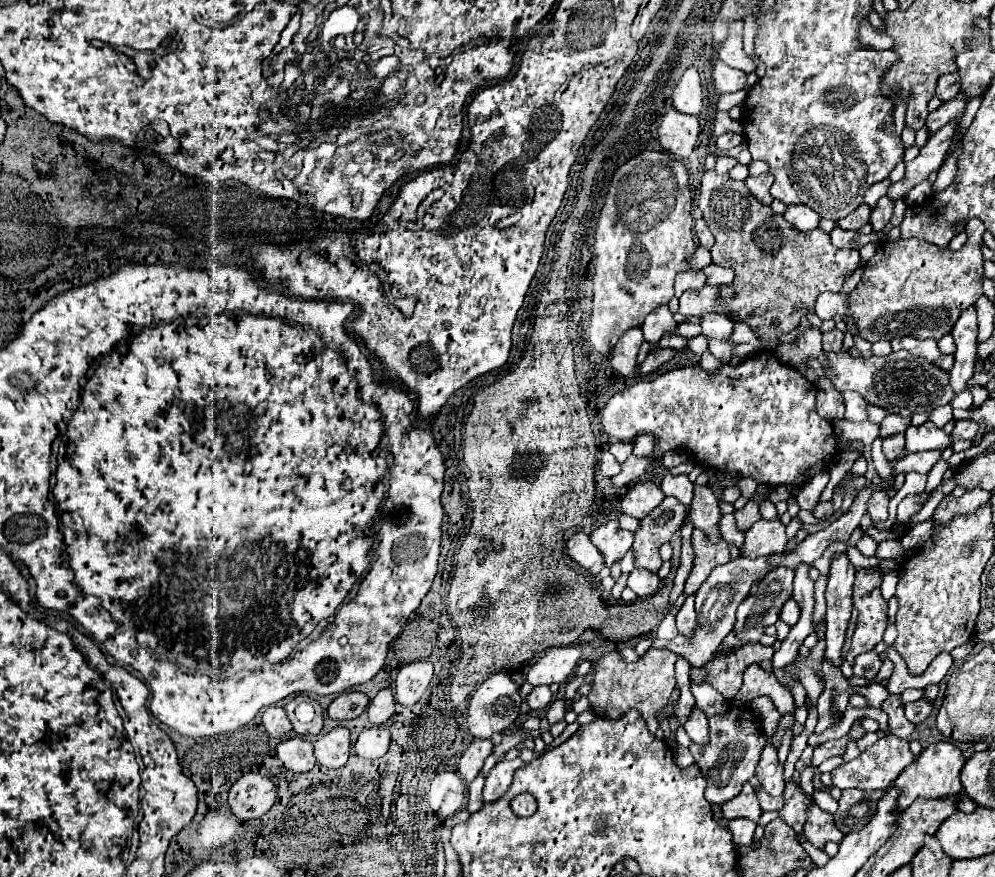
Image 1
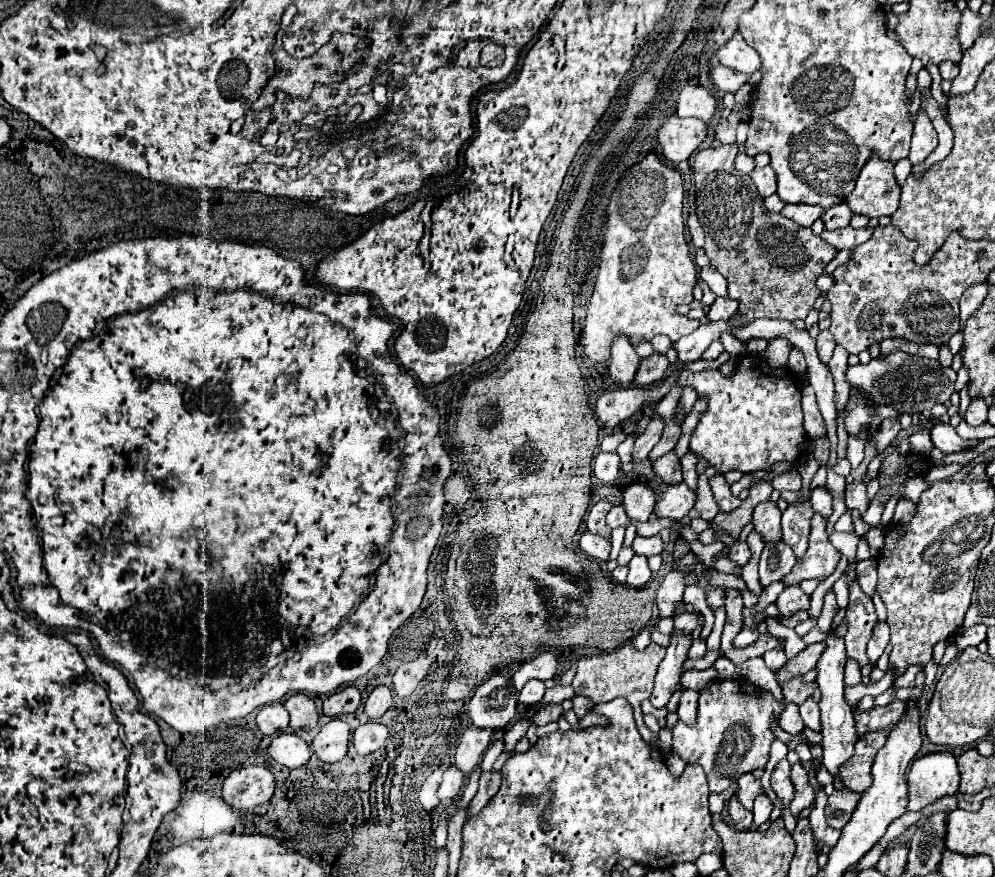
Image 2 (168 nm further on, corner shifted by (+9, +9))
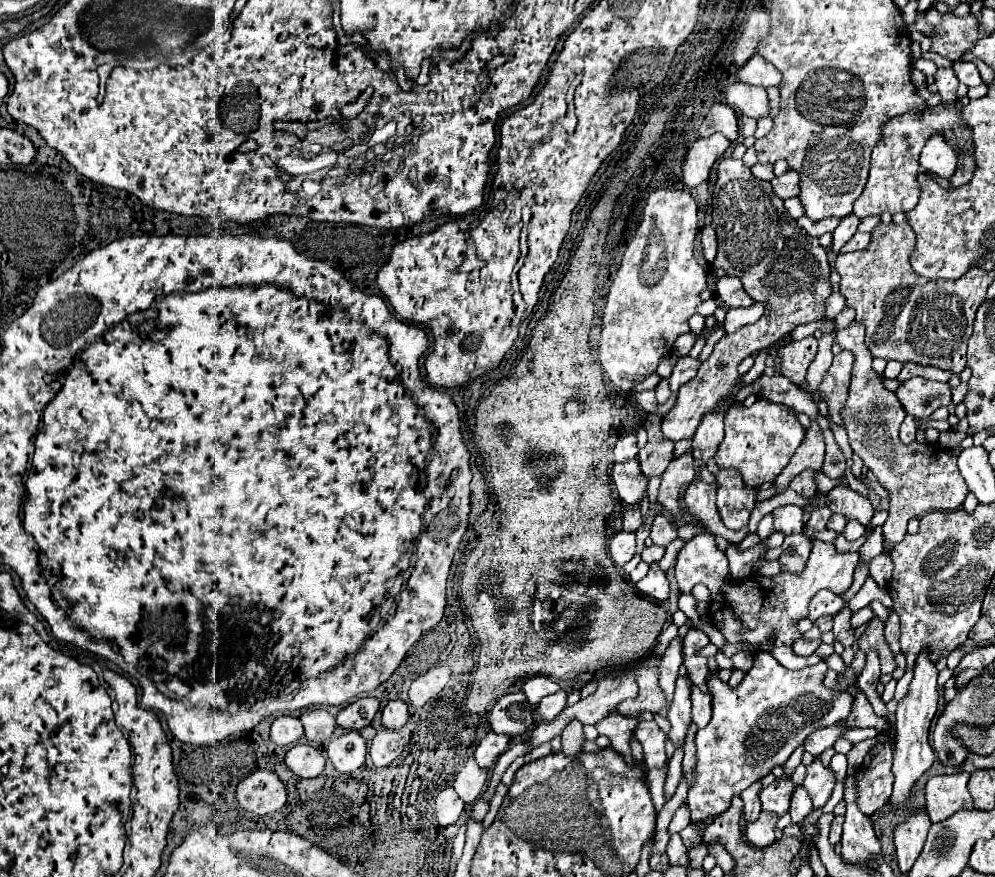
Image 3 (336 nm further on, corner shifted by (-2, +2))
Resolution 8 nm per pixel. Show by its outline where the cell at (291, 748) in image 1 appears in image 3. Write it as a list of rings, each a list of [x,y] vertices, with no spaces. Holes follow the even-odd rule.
[[[309,743],[293,745],[285,753],[285,763],[299,777],[317,777],[325,767],[323,755]]]

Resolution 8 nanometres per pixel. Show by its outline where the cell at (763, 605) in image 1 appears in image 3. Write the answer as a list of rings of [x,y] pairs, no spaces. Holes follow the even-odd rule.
[[[789,535],[789,537],[785,537],[781,551],[783,551],[779,557],[781,571],[795,575],[805,569],[805,563],[807,563],[809,551],[811,551],[811,541],[805,535]]]

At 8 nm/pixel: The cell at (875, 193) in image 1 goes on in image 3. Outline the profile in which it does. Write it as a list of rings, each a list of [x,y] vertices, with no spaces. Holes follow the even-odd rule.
[[[937,105],[937,107],[927,107],[923,111],[921,119],[915,119],[913,113],[907,113],[903,117],[891,119],[883,133],[879,145],[873,149],[871,155],[871,171],[867,180],[867,185],[861,193],[861,197],[855,201],[855,215],[859,219],[871,217],[871,215],[881,215],[881,213],[907,213],[917,205],[919,199],[919,185],[917,185],[917,173],[919,173],[919,153],[929,139],[931,133],[943,133],[947,141],[961,151],[963,147],[967,149],[967,157],[959,159],[957,171],[953,175],[951,187],[963,185],[971,179],[975,161],[973,161],[973,143],[971,143],[971,133],[961,121],[961,113],[955,109],[955,105]]]

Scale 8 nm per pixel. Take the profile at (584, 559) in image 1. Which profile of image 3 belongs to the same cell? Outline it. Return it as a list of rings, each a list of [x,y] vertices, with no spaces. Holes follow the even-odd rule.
[[[617,533],[607,545],[607,551],[617,567],[623,567],[635,555],[635,533]]]

